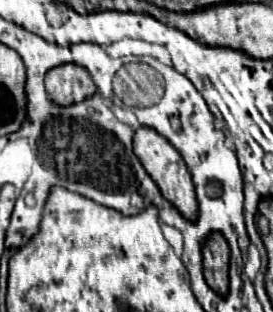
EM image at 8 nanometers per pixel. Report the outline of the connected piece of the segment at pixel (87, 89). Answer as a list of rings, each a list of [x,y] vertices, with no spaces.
[[[59,64],[45,74],[45,88],[53,102],[69,106],[69,102],[81,102],[95,94],[95,84],[87,68],[77,64]]]

